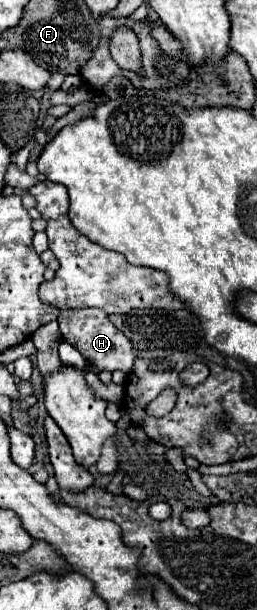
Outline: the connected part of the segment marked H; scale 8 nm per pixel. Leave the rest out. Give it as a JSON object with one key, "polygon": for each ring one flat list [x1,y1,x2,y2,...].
{"polygon":[[79,309,79,311,61,311,59,331,65,343,73,345,97,371,123,371,129,375,133,371,133,363,139,357,139,349,111,323,109,315,101,309]]}

